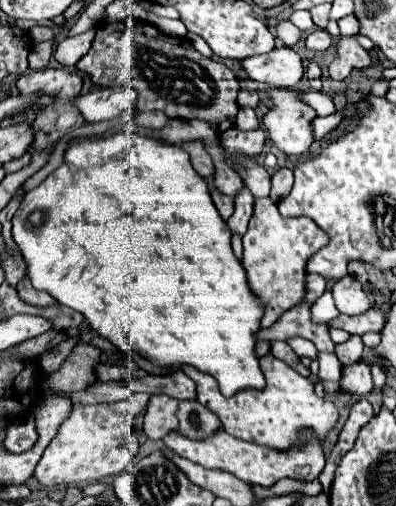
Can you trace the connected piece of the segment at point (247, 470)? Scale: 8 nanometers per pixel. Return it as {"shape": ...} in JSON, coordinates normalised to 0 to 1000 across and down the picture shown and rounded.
{"shape":[[[556,848],[556,856],[540,856],[520,872],[480,872],[475,864],[460,864],[455,856],[429,856],[429,864],[414,868],[414,879],[429,891],[439,891],[449,903],[480,907],[520,927],[576,931],[621,955],[662,958],[662,962],[687,962],[697,951],[707,951],[717,943],[788,951],[818,927],[813,879],[788,879],[783,887],[763,887],[763,895],[682,895],[682,887],[662,887],[657,879],[581,864],[566,848]]]}

